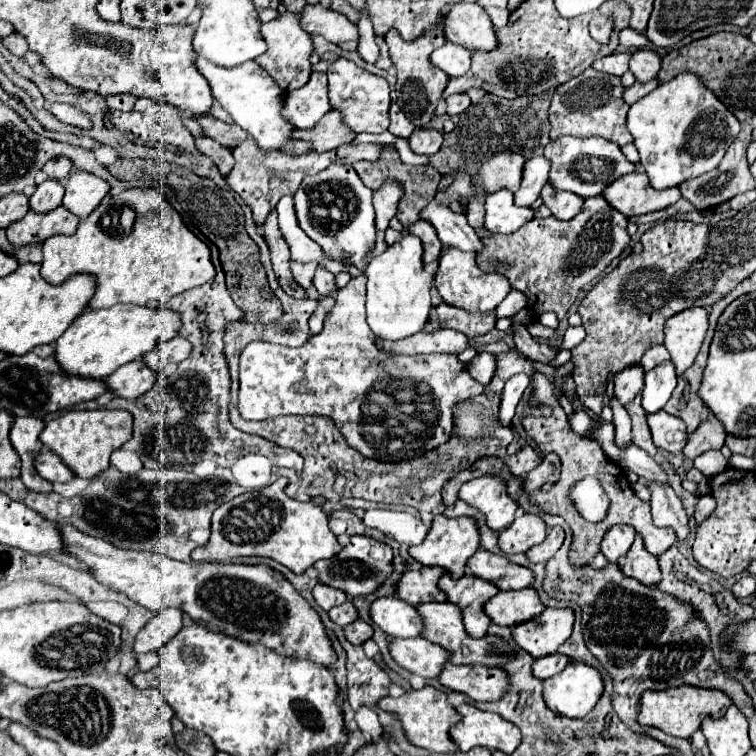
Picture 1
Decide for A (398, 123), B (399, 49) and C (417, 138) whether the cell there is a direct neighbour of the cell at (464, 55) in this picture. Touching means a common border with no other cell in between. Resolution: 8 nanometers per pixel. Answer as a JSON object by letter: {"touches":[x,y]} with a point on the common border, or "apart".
{"A":"apart","B":{"touches":[433,64]},"C":"apart"}

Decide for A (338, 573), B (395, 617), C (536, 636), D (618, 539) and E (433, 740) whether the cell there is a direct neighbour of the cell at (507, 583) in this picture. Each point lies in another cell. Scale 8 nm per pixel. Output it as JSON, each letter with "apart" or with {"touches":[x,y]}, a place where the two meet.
{"A":"apart","B":"apart","C":"apart","D":"apart","E":"apart"}

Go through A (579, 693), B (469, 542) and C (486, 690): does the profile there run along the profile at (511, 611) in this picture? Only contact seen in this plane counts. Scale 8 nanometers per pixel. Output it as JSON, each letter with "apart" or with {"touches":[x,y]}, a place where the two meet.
{"A":"apart","B":"apart","C":"apart"}

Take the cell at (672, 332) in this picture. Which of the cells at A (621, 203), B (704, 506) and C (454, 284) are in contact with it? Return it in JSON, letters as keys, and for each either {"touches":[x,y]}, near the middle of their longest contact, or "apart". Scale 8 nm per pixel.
{"A":"apart","B":"apart","C":"apart"}

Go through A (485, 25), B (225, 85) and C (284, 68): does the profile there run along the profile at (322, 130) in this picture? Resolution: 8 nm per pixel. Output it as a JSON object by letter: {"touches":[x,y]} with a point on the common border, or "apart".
{"A":"apart","B":{"touches":[300,139]},"C":"apart"}

